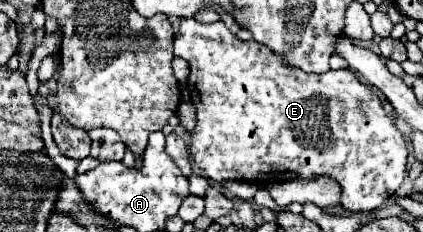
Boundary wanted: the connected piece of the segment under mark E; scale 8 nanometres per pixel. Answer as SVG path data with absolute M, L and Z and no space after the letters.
M183 18L175 34L175 56L189 62L191 102L197 108L197 130L191 136L191 156L195 164L215 182L279 182L285 178L329 176L341 186L343 210L371 212L379 208L405 178L407 142L395 122L385 114L381 98L363 84L351 70L329 70L327 74L305 74L289 68L281 56L263 44L241 42L223 22L199 24Z

